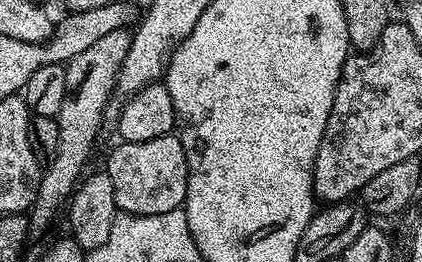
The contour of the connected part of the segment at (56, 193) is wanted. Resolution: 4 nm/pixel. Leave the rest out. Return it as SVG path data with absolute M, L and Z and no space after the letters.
M130 29L111 31L96 43L92 43L92 47L80 51L80 55L73 57L66 65L68 84L64 90L64 104L60 106L57 116L60 143L56 146L56 155L43 168L38 194L28 210L31 234L44 232L57 219L58 208L61 205L63 208L73 197L75 188L87 168L85 165L90 159L90 151L102 127L102 120L106 117L106 104L109 103L110 96L115 96L118 72L124 63L124 55L128 55L131 36Z

